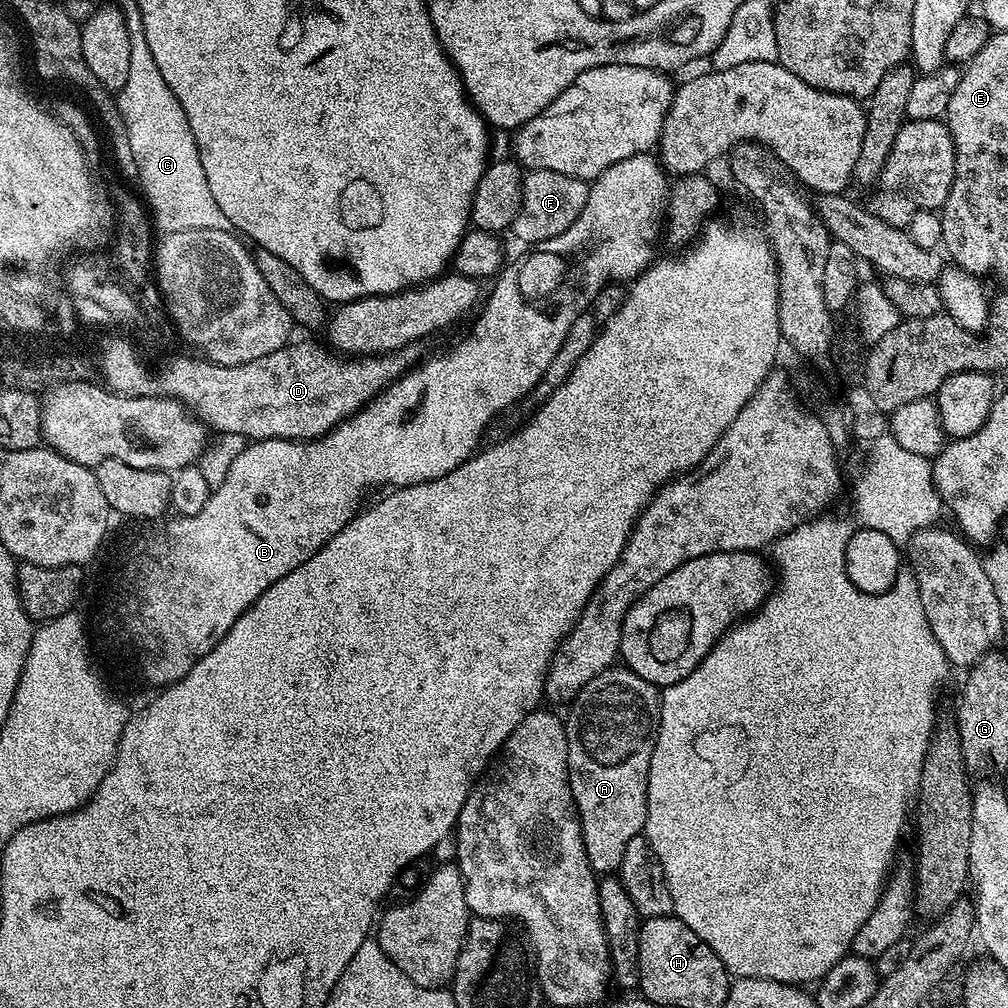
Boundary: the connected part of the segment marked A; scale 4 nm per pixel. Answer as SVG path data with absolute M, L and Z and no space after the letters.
M613 666L602 670L602 674L598 674L598 678L590 678L590 682L586 682L586 686L582 686L580 693L571 700L568 710L568 716L566 715L566 723L564 725L564 733L568 739L568 777L572 787L572 797L576 803L576 812L580 815L580 829L582 830L582 838L586 846L586 858L590 862L593 872L597 874L612 874L619 869L622 862L622 854L626 854L626 845L630 843L630 838L641 835L644 830L648 775L650 774L650 754L654 754L656 735L660 729L660 692L657 685L646 682L638 674L634 674L631 668L627 666Z

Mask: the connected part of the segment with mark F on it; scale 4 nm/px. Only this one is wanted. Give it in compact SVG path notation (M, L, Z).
M533 168L524 172L522 202L518 214L512 220L510 229L524 246L535 246L550 238L558 238L562 230L570 230L582 214L588 197L589 181L570 178L570 174L558 174L558 170L538 170Z

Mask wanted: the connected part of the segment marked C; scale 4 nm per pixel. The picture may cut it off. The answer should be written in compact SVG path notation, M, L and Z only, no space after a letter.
M139 14L128 20L128 33L130 75L126 78L126 86L122 86L118 93L118 103L124 119L124 134L130 138L130 150L134 150L136 176L144 187L142 196L151 209L155 227L160 227L164 234L182 230L232 232L230 218L226 218L218 202L214 202L214 194L210 194L210 182L206 182L206 170L202 170L194 130L190 130L186 110L182 110L174 90L166 86L162 70L158 70L150 46L146 46L146 34Z

